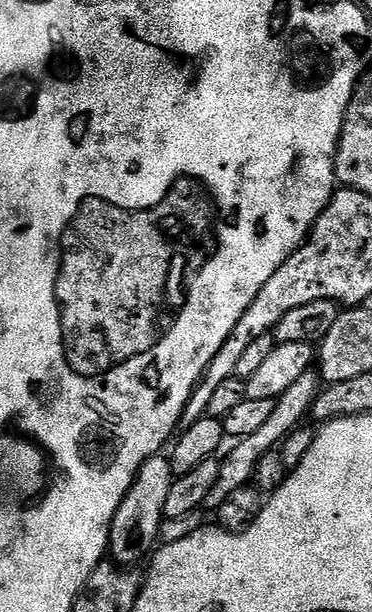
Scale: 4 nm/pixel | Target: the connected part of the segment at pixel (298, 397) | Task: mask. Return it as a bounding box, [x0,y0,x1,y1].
[206,371,320,511]

